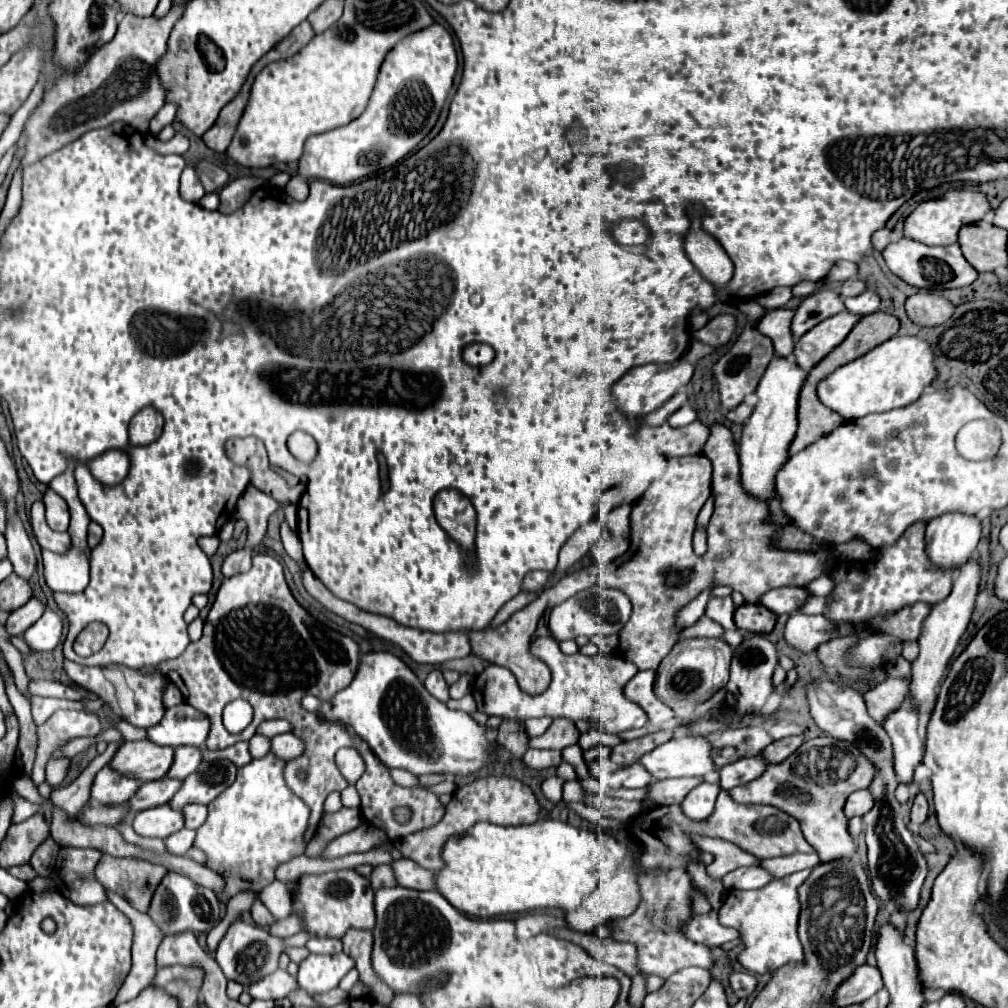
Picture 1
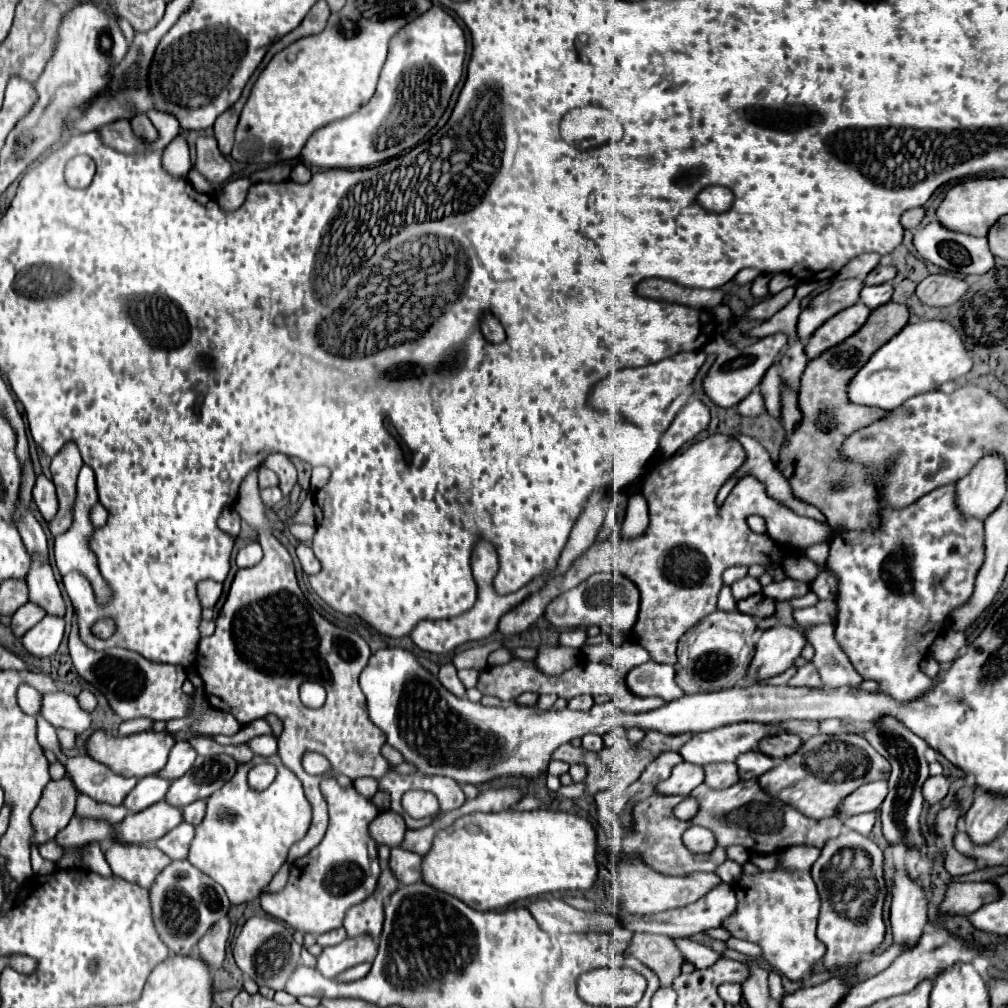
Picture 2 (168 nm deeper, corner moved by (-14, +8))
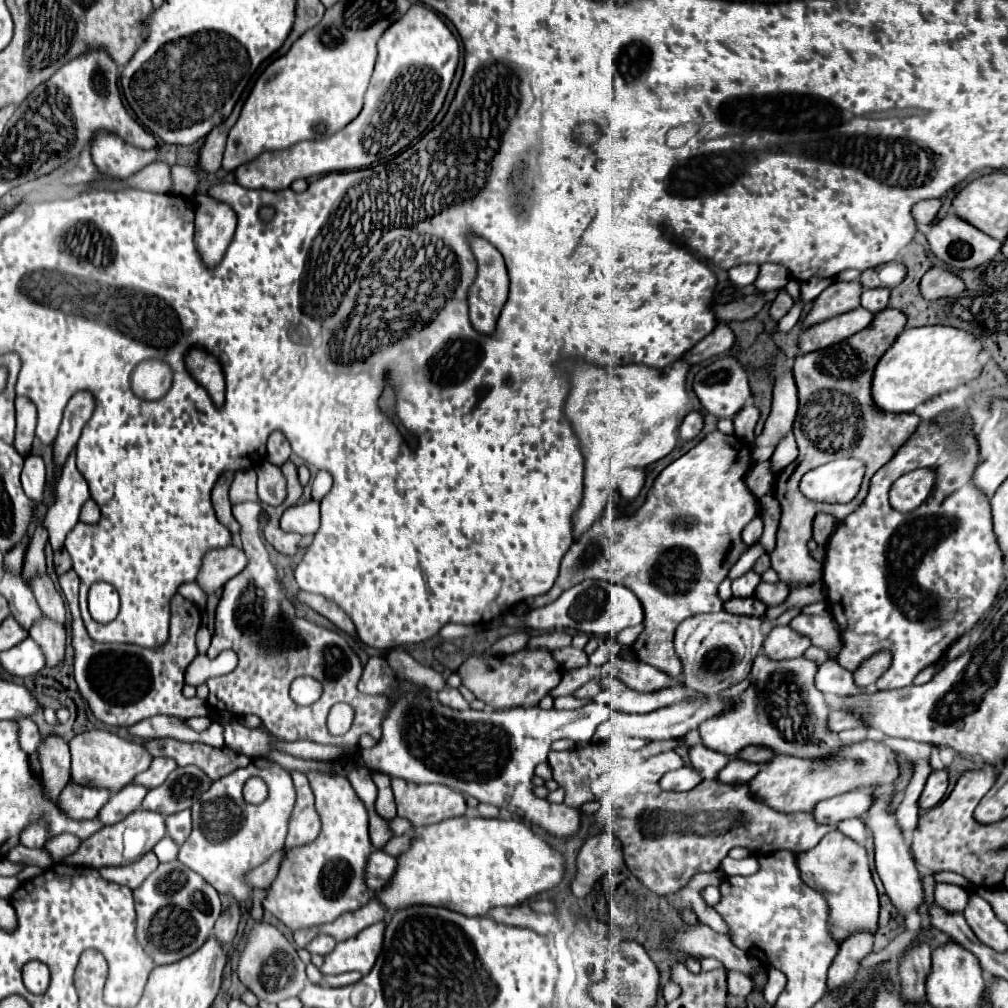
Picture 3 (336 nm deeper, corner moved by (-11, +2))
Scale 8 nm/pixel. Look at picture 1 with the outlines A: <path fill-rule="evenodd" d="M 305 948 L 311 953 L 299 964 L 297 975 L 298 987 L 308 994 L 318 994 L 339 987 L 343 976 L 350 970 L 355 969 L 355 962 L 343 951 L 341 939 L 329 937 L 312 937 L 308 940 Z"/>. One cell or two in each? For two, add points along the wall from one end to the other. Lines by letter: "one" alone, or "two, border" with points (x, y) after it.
A: two, border (343, 951), (330, 954), (311, 953)

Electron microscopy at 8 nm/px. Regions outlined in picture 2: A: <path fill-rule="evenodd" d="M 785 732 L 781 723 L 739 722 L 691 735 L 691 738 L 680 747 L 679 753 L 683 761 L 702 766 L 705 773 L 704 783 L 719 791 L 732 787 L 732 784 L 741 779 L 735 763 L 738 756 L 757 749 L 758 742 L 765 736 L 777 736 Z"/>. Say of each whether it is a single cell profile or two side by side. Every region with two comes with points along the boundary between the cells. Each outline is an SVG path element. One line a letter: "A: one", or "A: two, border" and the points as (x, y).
A: two, border (734, 763), (711, 762), (702, 766)

